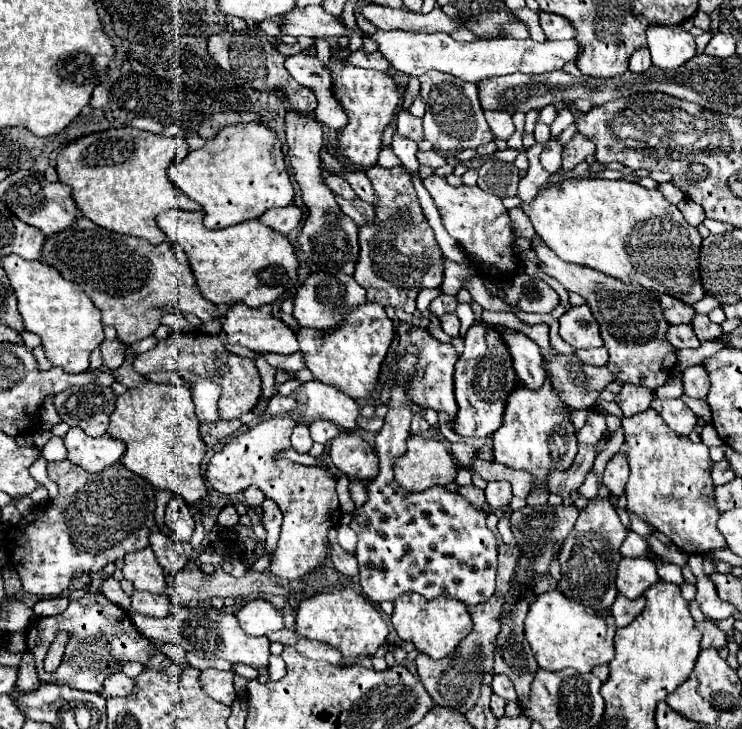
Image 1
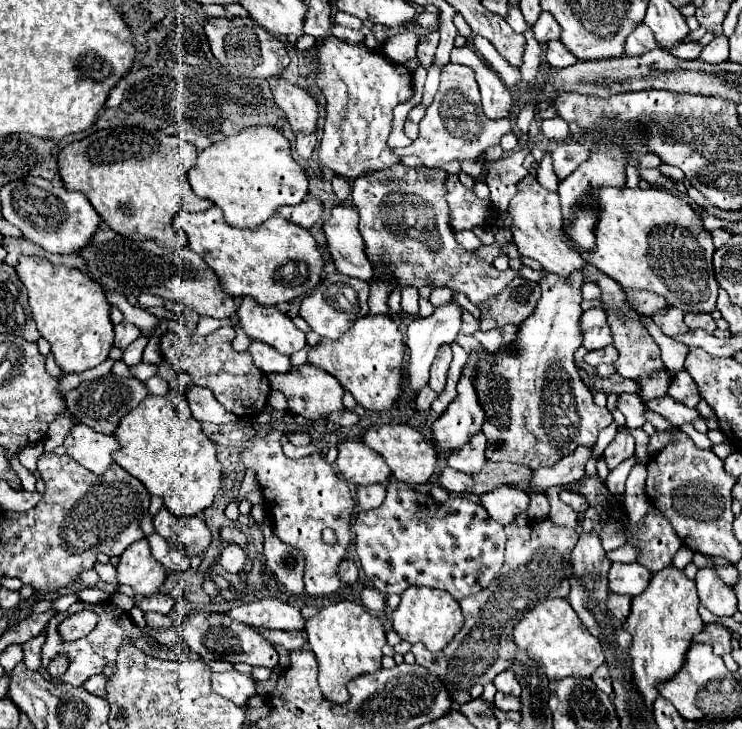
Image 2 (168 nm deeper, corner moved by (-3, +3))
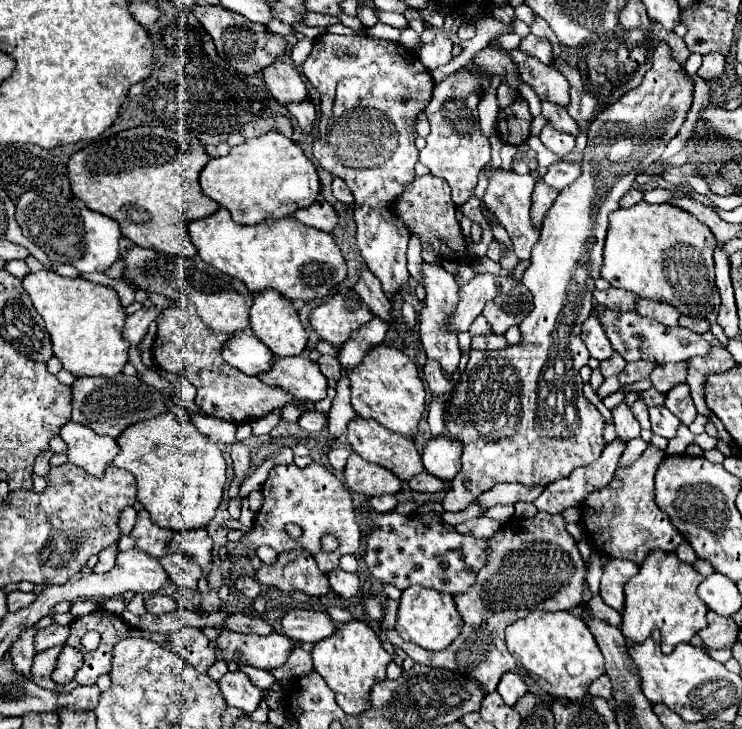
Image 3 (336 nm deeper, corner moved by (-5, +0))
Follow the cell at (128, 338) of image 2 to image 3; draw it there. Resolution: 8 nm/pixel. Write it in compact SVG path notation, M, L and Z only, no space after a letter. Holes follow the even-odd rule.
M153 306L153 308L141 308L137 312L133 312L131 316L127 316L125 328L123 328L123 336L125 340L131 342L131 346L137 346L141 342L141 338L147 334L149 324L163 312L161 306Z

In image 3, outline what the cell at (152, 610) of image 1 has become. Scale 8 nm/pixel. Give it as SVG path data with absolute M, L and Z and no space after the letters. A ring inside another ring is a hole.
M147 596L145 598L145 610L149 614L155 614L155 616L161 616L161 614L167 614L167 612L173 612L177 608L175 600L169 598L169 596Z

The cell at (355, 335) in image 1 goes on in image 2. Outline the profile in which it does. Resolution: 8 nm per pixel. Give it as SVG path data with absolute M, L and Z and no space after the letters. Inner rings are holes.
M365 315L337 341L321 339L309 349L307 363L325 369L343 383L355 401L369 411L387 411L401 393L401 363L405 355L403 337L389 315Z

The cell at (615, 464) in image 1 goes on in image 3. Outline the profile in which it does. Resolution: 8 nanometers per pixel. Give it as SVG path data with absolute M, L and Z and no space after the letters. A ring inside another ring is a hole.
M625 402L617 404L617 406L611 410L611 414L613 414L613 420L615 420L615 428L617 428L619 438L631 440L631 438L639 436L639 432L641 432L639 422L637 422L637 418L633 416L631 408L629 408Z

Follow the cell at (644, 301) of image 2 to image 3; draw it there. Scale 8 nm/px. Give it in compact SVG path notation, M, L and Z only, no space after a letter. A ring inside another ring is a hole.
M609 288L605 292L595 290L593 300L597 304L607 306L607 308L619 308L619 310L633 310L633 304L635 304L633 292L625 292L625 290L619 290L619 288Z

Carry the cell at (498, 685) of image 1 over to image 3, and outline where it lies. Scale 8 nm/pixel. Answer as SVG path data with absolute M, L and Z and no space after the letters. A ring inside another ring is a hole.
M505 672L505 676L501 676L501 684L497 686L497 692L507 706L515 706L517 700L527 694L527 690L529 688L519 672Z

